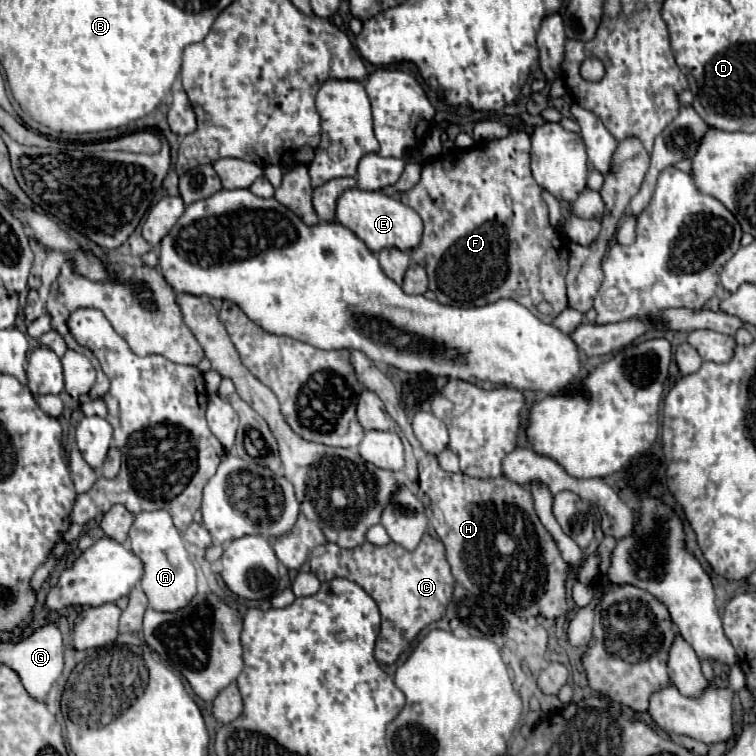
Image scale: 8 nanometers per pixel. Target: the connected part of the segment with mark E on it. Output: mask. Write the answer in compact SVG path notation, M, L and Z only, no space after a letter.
M347 189L337 201L337 221L347 229L355 231L359 239L373 251L379 253L381 249L395 247L399 251L413 251L423 235L423 221L421 217L401 203L395 197L387 197L383 191L363 191L363 189Z

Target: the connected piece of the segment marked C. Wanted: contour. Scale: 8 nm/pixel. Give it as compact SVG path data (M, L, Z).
M425 535L415 551L407 551L397 543L383 547L363 543L353 549L341 549L335 543L319 545L309 557L311 571L319 581L345 577L361 585L371 595L381 611L381 633L375 643L375 659L379 665L391 665L415 641L419 631L433 621L445 617L453 597L455 579L445 559L445 549L439 539Z

